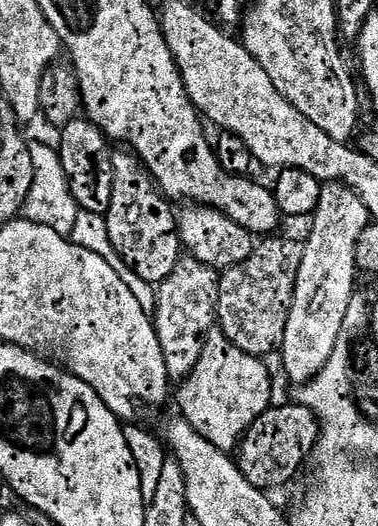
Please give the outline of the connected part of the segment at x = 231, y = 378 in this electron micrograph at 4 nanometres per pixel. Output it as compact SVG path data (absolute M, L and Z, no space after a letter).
M220 332L211 333L199 362L177 388L181 417L218 450L233 451L265 410L270 409L270 370L261 357L236 348Z

